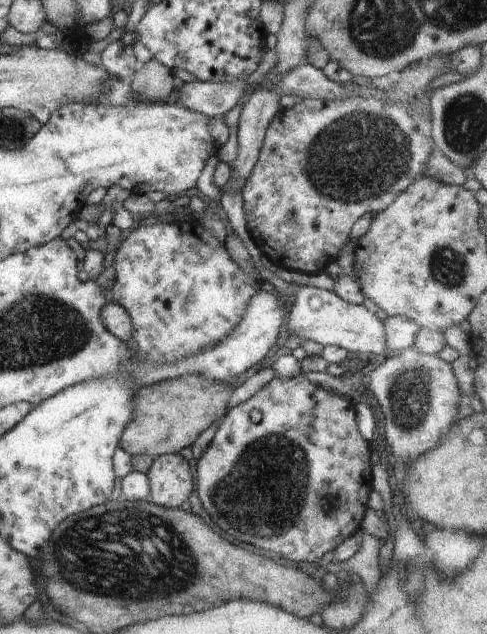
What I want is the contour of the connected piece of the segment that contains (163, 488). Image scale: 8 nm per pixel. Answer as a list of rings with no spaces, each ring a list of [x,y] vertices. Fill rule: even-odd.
[[[185,453],[162,454],[153,461],[147,473],[150,484],[150,497],[148,501],[160,507],[185,507],[193,491],[193,479]]]

